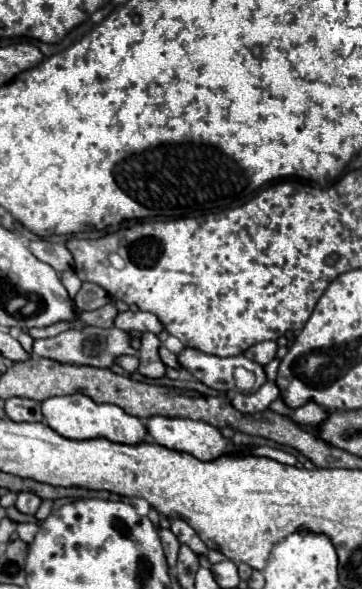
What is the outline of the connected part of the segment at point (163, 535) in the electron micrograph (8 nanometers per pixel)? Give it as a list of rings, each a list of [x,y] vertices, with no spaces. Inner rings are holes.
[[[160,528],[160,530],[158,530],[158,536],[160,536],[160,540],[162,540],[162,546],[164,546],[164,552],[166,552],[168,566],[174,568],[174,566],[176,566],[176,558],[178,558],[180,542],[178,542],[178,538],[172,534],[172,530]]]

